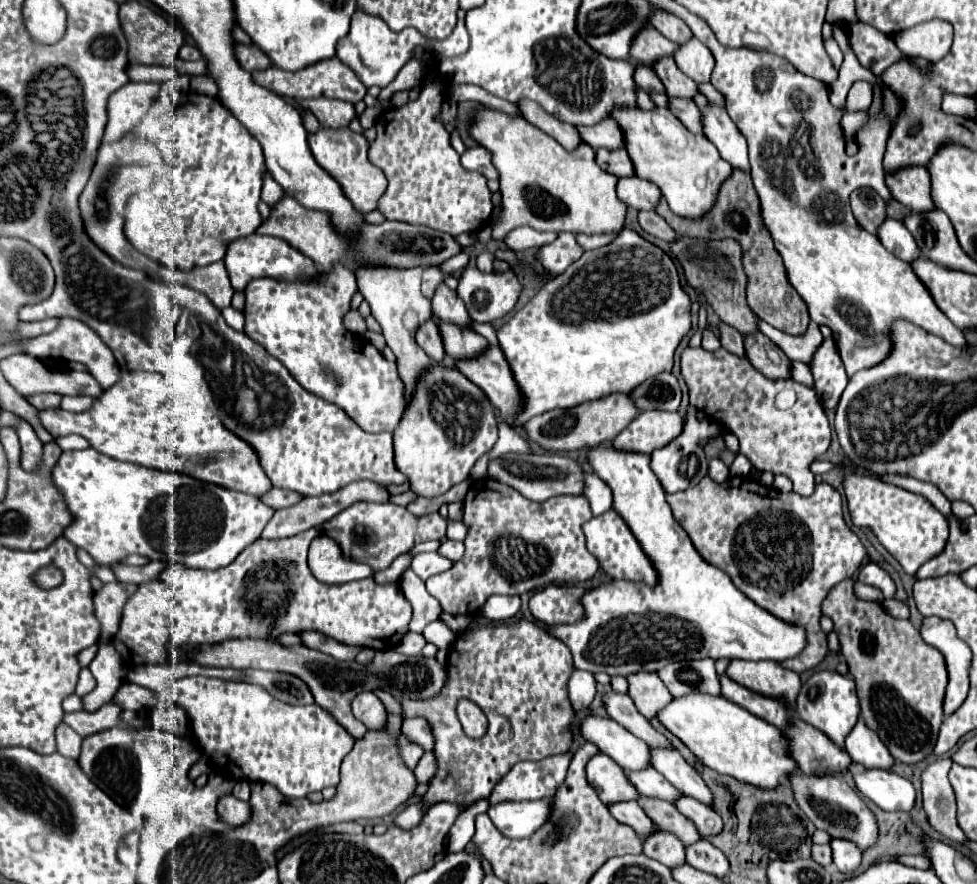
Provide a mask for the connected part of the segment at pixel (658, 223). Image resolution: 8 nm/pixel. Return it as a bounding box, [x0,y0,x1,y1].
[637,212,677,242]

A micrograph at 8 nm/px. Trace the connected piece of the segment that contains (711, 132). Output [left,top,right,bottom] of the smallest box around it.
[701,102,749,172]

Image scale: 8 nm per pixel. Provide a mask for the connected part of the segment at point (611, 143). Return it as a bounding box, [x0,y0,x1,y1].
[577,118,623,148]

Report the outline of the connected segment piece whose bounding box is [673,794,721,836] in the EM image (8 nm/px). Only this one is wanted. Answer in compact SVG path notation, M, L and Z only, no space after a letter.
M679 796L675 802L677 810L687 816L689 820L693 820L695 828L699 830L701 836L711 836L721 832L721 816L717 816L717 812L713 812L711 806L691 798L691 796Z

